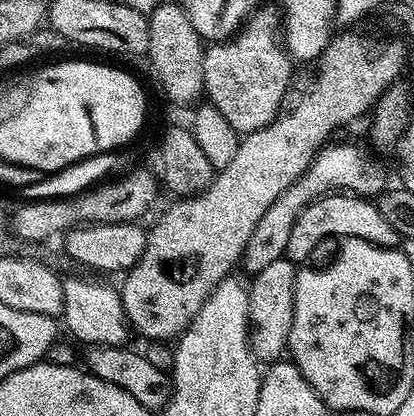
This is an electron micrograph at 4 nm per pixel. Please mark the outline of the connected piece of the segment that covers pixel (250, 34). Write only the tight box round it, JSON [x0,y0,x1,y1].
[204,18,294,133]

